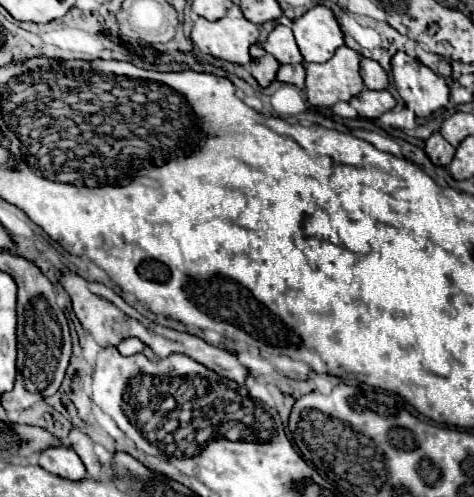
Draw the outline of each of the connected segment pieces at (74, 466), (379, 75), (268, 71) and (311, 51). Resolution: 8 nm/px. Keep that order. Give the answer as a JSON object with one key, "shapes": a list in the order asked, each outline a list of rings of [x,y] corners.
{"shapes":[[[[62,444],[62,446],[50,446],[46,450],[40,452],[40,462],[38,462],[44,470],[68,478],[68,480],[82,480],[86,478],[86,468],[82,464],[82,460],[78,458],[78,454]]],[[[362,58],[360,60],[360,76],[362,76],[368,90],[388,88],[388,74],[384,72],[384,68],[376,60]]],[[[254,44],[250,48],[250,56],[252,56],[252,62],[250,62],[252,76],[256,78],[256,82],[262,88],[270,86],[270,82],[276,78],[276,72],[280,68],[280,62],[272,54],[268,54],[260,44]]],[[[316,4],[296,18],[292,30],[306,62],[326,62],[344,44],[336,16],[324,4]]]]}

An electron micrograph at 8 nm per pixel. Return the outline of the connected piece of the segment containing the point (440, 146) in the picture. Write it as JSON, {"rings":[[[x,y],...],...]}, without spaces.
{"rings":[[[434,132],[428,140],[426,140],[426,154],[428,154],[428,158],[436,164],[436,166],[448,166],[450,164],[450,160],[454,158],[454,152],[456,152],[456,148],[450,144],[450,142],[446,142],[438,132]]]}

